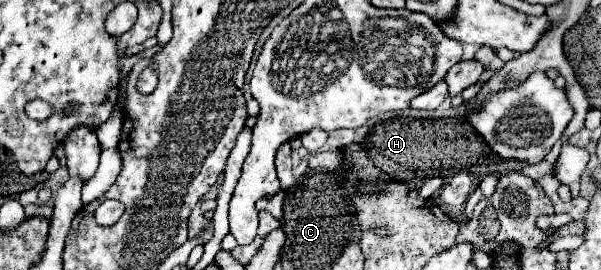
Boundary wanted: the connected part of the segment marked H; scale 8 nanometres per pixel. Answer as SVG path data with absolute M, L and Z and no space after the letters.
M399 117L377 123L363 143L357 143L367 151L373 167L383 171L385 175L401 181L419 181L425 177L445 177L447 185L443 185L435 193L435 203L453 219L465 219L465 203L469 195L479 187L485 175L505 175L515 171L515 161L503 161L493 157L487 149L483 137L475 133L467 119L443 117L443 119L411 119Z

